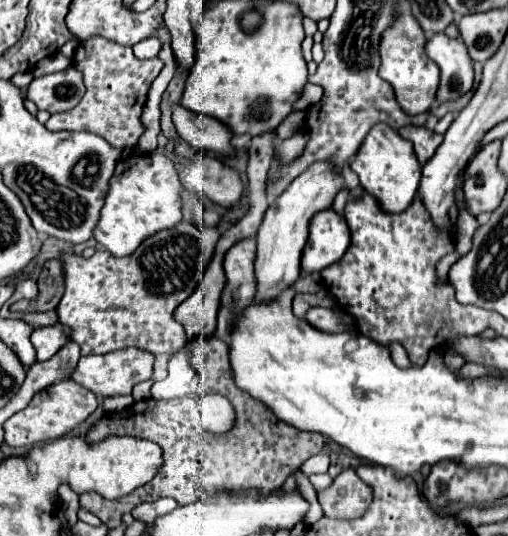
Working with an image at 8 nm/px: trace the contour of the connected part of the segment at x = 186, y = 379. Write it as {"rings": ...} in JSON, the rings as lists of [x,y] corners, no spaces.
{"rings":[[[189,342],[171,356],[167,366],[167,376],[153,384],[151,396],[153,398],[179,398],[189,394],[189,384],[195,378],[193,366],[189,364]]]}

